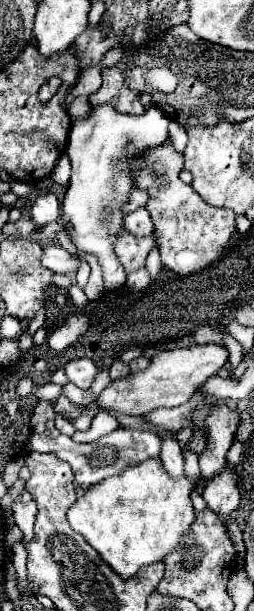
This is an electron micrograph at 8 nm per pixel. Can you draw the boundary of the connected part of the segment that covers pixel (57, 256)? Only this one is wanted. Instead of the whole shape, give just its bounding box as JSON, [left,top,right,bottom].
[41,246,79,276]

